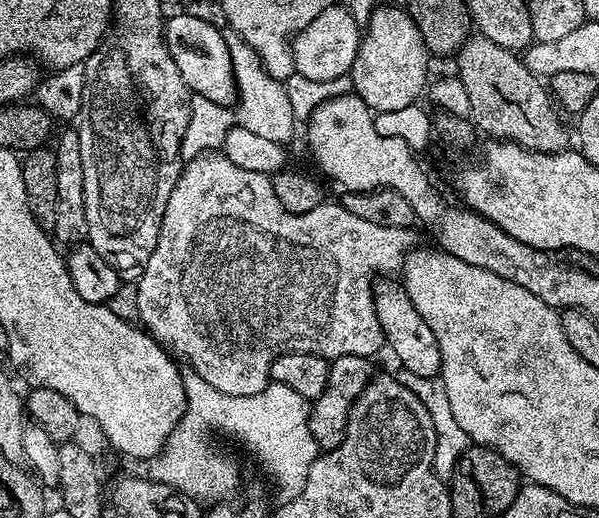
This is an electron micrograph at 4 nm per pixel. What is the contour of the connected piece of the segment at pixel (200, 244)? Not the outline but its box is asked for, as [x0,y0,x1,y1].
[134,152,413,396]

